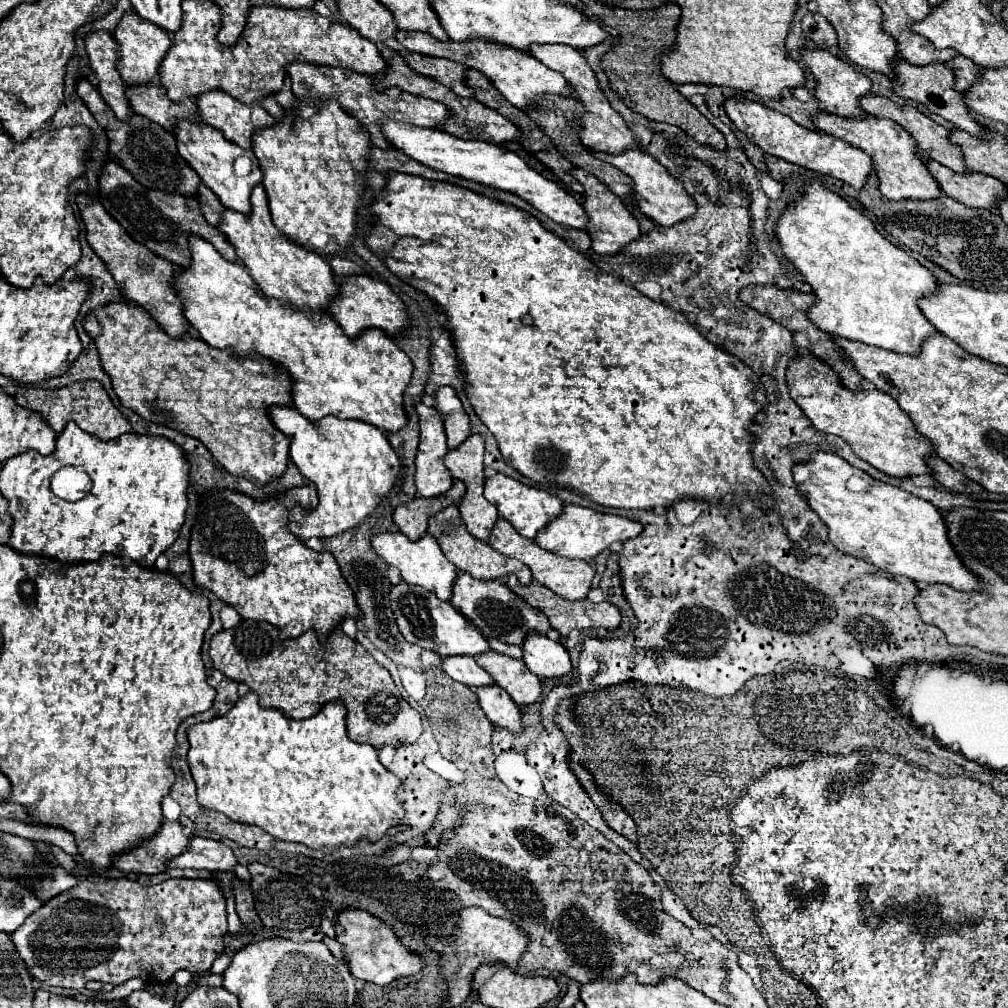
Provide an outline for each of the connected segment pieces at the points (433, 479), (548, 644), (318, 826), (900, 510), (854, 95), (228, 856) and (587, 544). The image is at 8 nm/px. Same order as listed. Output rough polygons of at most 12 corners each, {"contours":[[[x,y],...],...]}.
{"contours":[[[416,405],[420,445],[416,489],[438,497],[452,487],[444,419],[434,407]],[[530,635],[524,663],[540,679],[572,675],[558,641]],[[248,691],[188,729],[198,803],[324,853],[382,839],[402,781],[342,701]],[[832,453],[794,467],[830,541],[920,587],[980,591],[942,513]],[[804,49],[820,107],[864,117],[872,81],[824,49]],[[190,837],[168,867],[232,871],[236,857],[220,841]],[[564,505],[534,541],[592,563],[642,533],[626,517]]]}

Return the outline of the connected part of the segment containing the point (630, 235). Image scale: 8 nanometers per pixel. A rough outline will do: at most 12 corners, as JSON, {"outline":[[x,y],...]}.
{"outline":[[576,167],[584,185],[592,249],[616,255],[640,225],[598,177]]}

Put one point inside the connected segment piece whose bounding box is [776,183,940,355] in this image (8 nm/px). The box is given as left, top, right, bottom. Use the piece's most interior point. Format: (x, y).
(867, 289)

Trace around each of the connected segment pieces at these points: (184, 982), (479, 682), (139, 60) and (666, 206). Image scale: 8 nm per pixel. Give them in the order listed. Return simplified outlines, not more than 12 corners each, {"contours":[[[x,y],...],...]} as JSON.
{"contours":[[[179,970],[173,980],[188,992],[196,987],[192,974]],[[444,657],[442,669],[478,689],[494,679],[472,657]],[[136,13],[122,17],[118,71],[130,87],[158,79],[172,41]],[[642,149],[596,157],[632,177],[636,207],[662,227],[698,205],[656,157]]]}

